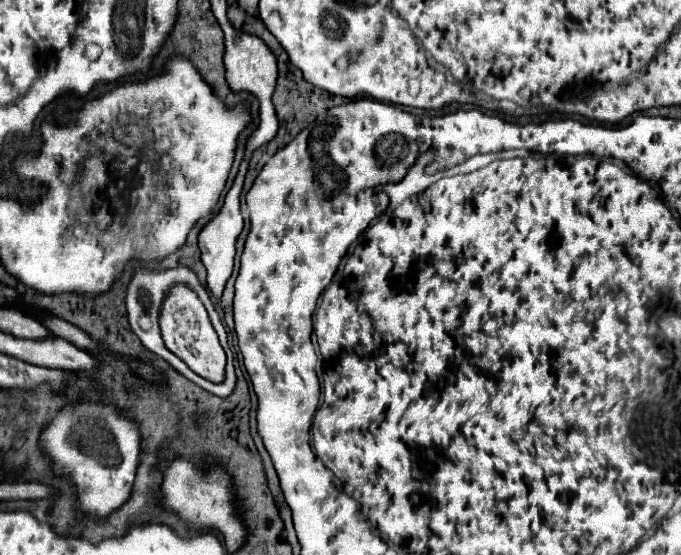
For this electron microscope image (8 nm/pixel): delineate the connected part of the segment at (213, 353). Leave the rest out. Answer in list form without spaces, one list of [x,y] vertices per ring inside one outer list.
[[[179,284],[169,292],[161,308],[161,334],[165,346],[177,354],[193,372],[214,383],[221,383],[225,379],[226,354],[209,322],[205,306],[191,288]]]

